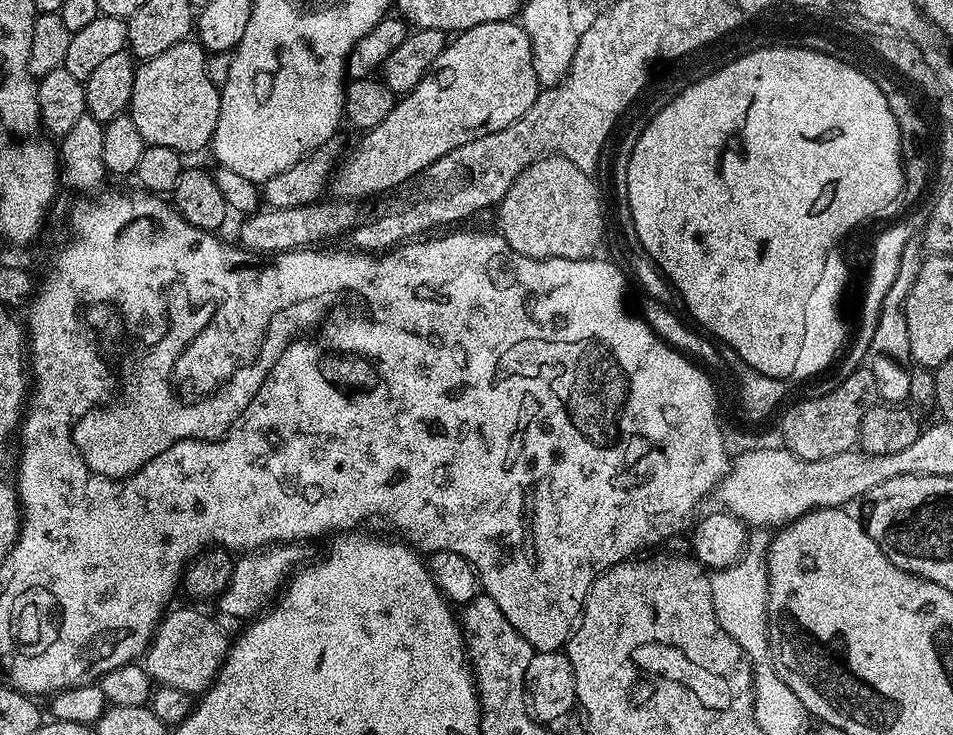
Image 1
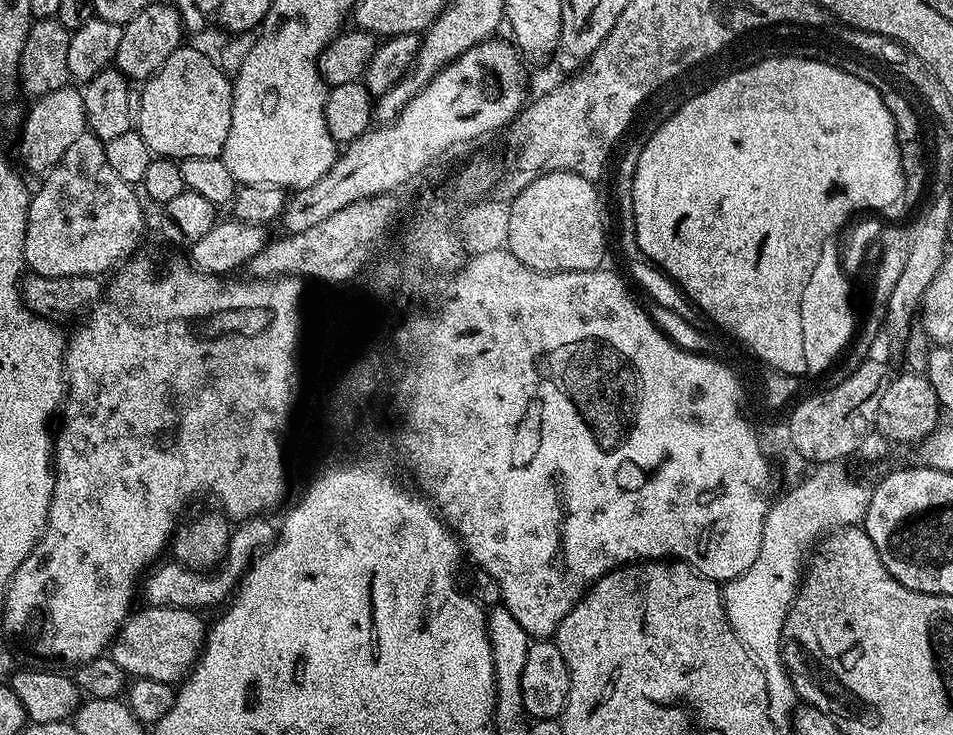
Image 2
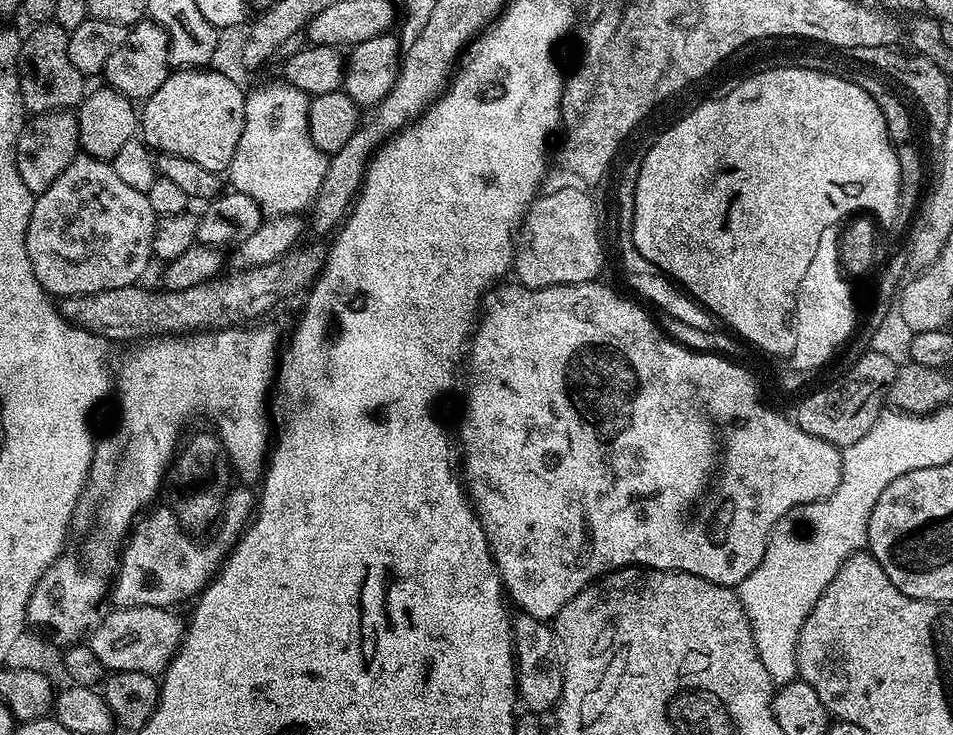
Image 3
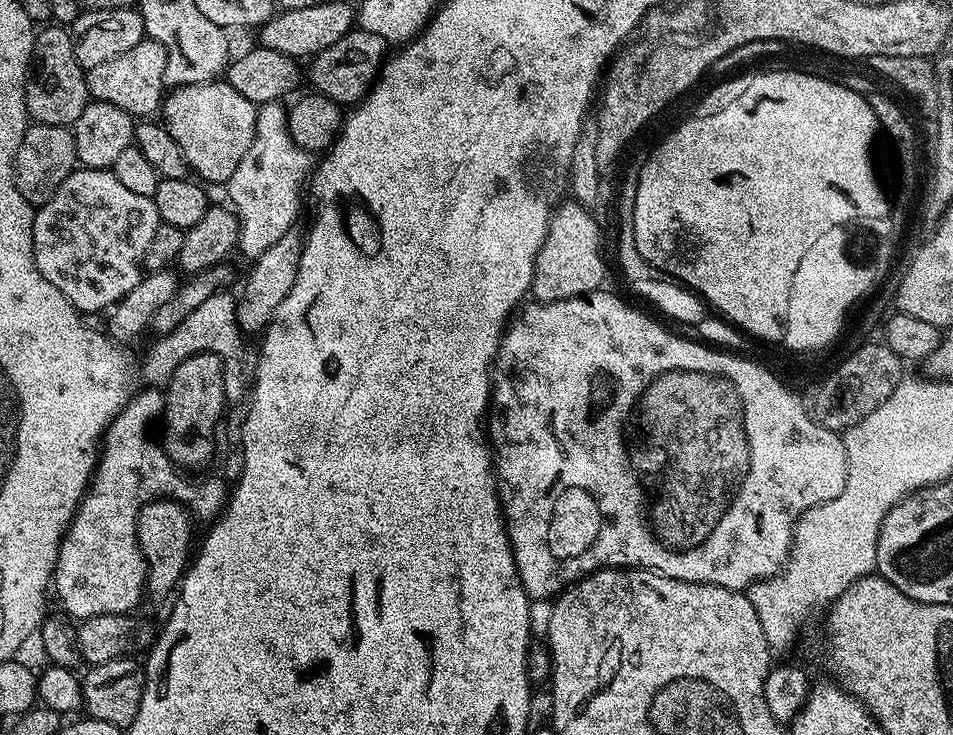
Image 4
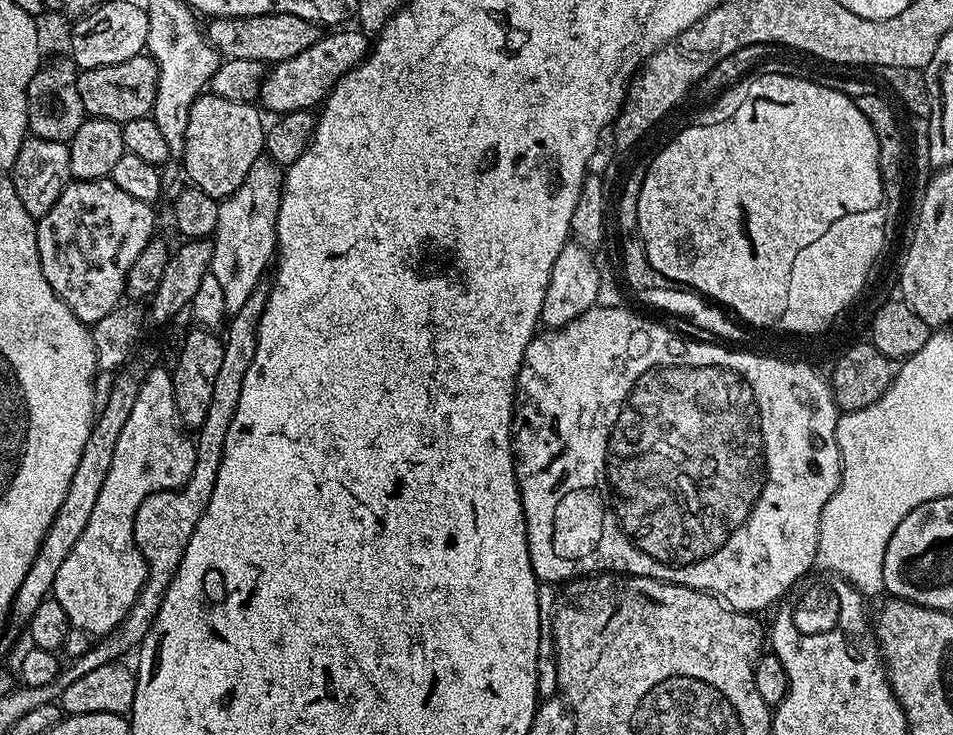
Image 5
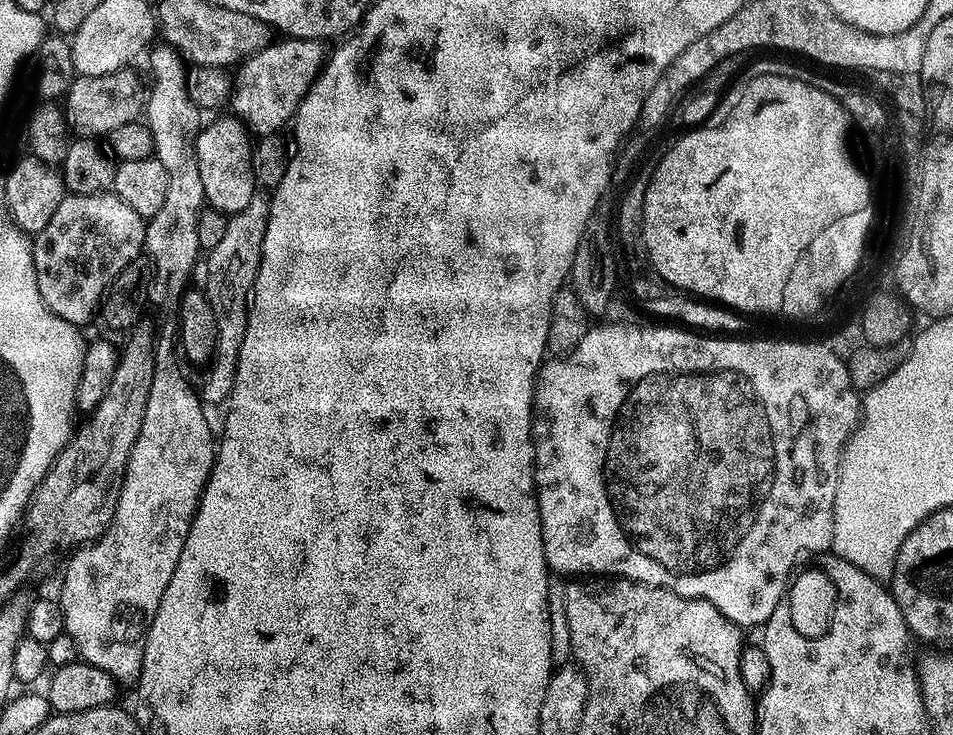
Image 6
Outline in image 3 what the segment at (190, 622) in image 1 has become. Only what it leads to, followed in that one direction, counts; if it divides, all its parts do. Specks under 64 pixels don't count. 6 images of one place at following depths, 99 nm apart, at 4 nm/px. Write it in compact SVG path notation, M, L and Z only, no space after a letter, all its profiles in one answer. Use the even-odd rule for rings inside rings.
M154 606L116 608L100 625L97 623L91 629L86 643L105 670L138 670L142 674L156 676L163 673L169 662L176 657L180 641L184 638L185 621L179 620L174 613L167 608Z

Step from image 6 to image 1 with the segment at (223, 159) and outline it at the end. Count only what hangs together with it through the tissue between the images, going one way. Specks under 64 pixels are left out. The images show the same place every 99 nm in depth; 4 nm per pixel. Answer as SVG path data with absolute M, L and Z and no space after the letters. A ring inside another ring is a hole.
M189 38L170 46L170 50L162 50L154 58L143 61L134 74L134 90L130 115L134 126L138 126L138 134L142 134L145 145L170 146L170 150L181 154L200 152L209 147L214 134L214 126L218 126L218 110L220 109L220 89L210 82L210 74L206 74L208 56L195 39Z

